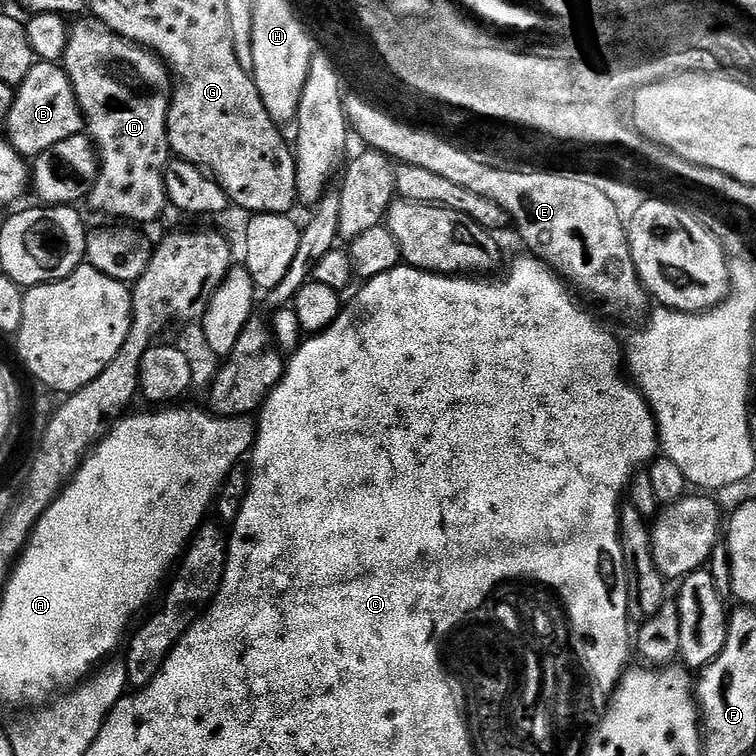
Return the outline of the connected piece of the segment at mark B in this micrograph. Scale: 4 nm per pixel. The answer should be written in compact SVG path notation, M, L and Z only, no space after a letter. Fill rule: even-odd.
M36 62L15 89L12 109L6 119L6 139L21 156L35 158L64 139L77 135L82 128L80 108L72 93L72 84L63 67L56 62Z

